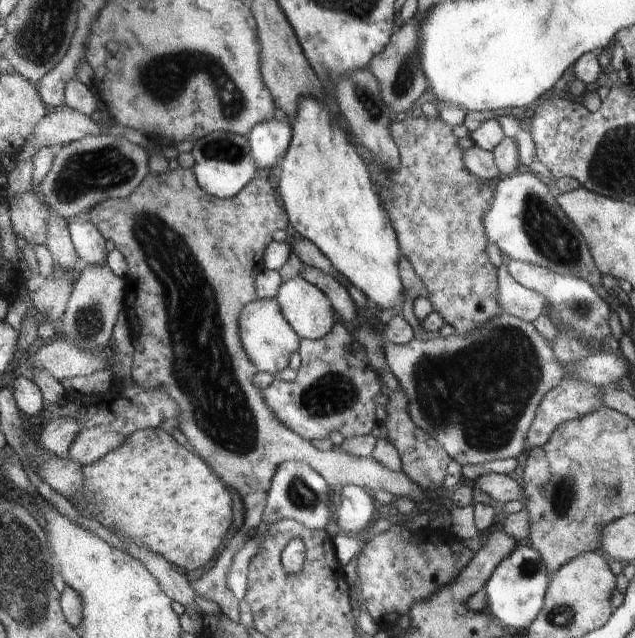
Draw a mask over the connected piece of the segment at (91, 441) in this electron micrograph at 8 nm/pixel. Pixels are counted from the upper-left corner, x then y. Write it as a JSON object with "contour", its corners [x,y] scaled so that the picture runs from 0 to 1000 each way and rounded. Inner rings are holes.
{"contour":[[[162,669],[129,671],[112,694],[107,718],[129,730],[143,729],[156,723],[178,701],[184,701],[195,685],[191,679],[178,679]]]}

